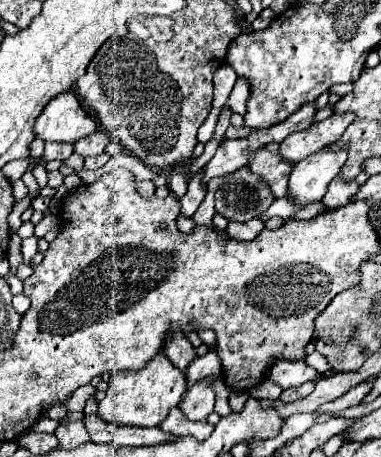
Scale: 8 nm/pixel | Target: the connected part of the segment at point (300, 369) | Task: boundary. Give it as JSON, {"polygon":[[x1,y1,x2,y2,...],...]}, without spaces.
{"polygon":[[284,360,276,362,270,370,270,380,276,382,280,388,292,388,300,386,304,382,312,382,318,378,318,372,310,368,306,362,296,362,296,360]]}

